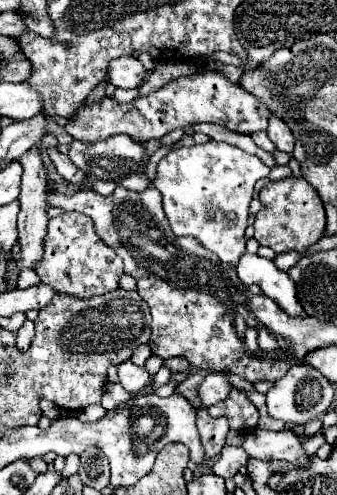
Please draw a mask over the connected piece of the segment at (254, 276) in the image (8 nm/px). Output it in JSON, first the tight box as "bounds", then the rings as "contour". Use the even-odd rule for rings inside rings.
{"bounds":[237,253,305,317],"contour":[[[245,253],[237,263],[237,275],[245,285],[257,283],[261,291],[271,297],[287,315],[305,317],[293,279],[285,271],[279,271],[273,261]]]}

